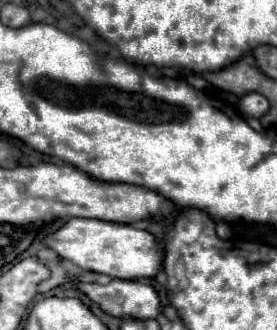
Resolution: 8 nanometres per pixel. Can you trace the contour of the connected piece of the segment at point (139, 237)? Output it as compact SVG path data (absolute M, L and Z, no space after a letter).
M70 218L56 232L44 236L44 246L54 250L58 258L68 260L82 270L122 280L142 280L156 276L162 258L162 252L148 230L138 230L130 224L112 224L88 218Z

